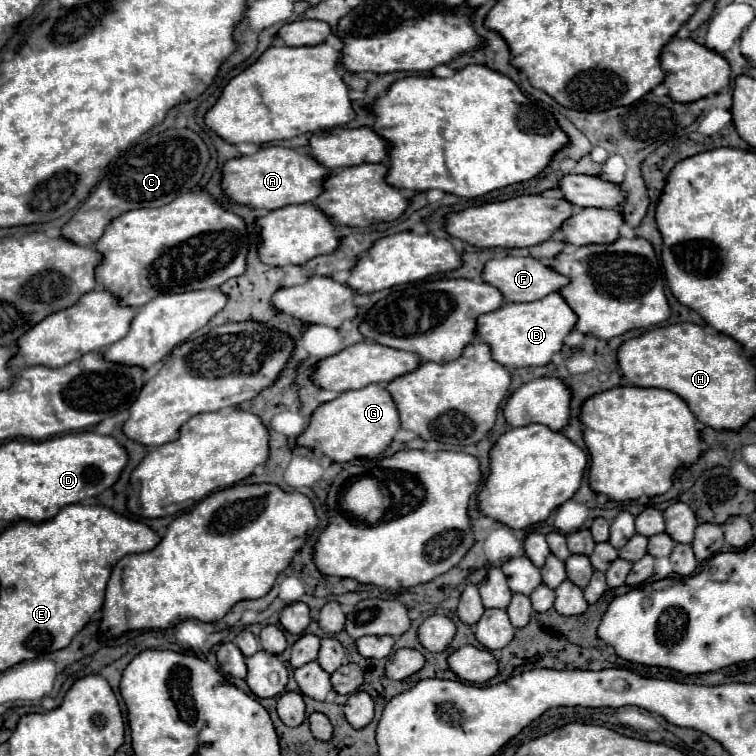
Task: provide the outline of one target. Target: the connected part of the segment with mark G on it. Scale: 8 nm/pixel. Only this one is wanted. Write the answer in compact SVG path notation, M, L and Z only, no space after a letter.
M370 384L370 386L360 388L360 390L348 390L342 396L338 396L336 400L324 402L322 406L318 406L316 412L312 414L308 428L304 430L304 434L298 436L296 444L308 446L312 450L320 450L328 458L332 458L334 462L350 462L356 458L378 458L378 456L382 456L382 452L392 444L394 434L398 430L400 430L400 414L398 414L396 402L392 400L390 392L386 390L384 384Z

